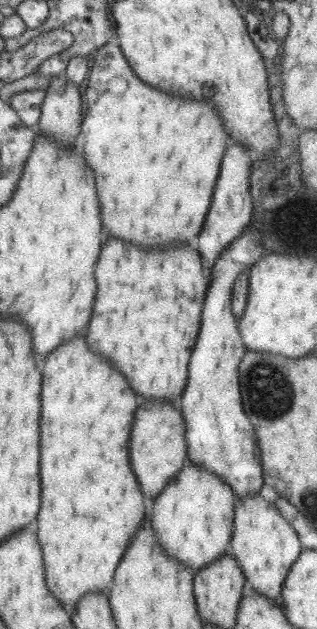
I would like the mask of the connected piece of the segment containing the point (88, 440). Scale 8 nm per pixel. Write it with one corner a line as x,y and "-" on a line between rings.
76,335
74,339
68,339
66,343
58,345
54,351
48,353
48,357
44,359
42,365
42,409
40,409
40,487
42,487
42,495
40,495
40,511
35,517
33,529
37,535
36,541
40,546
43,564
45,567
45,580
50,593
62,604
64,608
71,611
73,605
84,594
90,592
106,593
115,567
118,565
120,558
123,557
126,546
130,545
130,538
134,532
143,524
148,512
148,500
144,497
140,489
138,480
130,469
130,458
128,457
128,435
131,432
136,409
136,395
134,391
130,391
130,385
126,383
124,375
120,371
114,371
114,365
108,363
108,359
104,355
96,355
88,346
85,337

